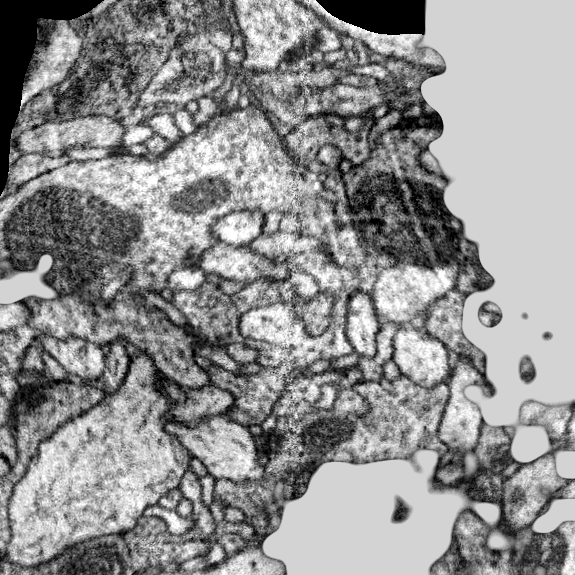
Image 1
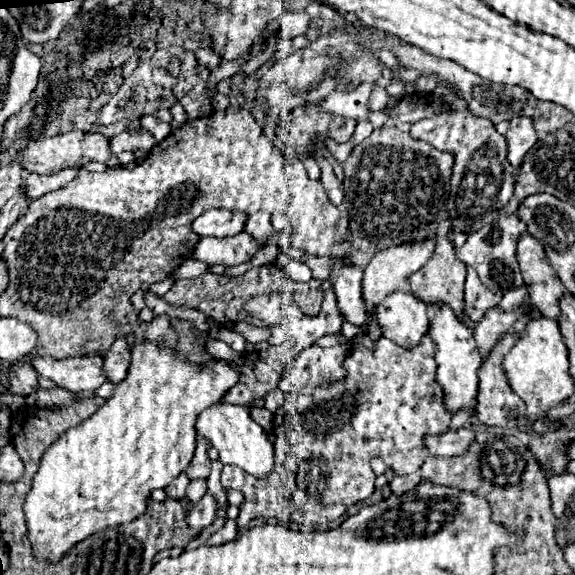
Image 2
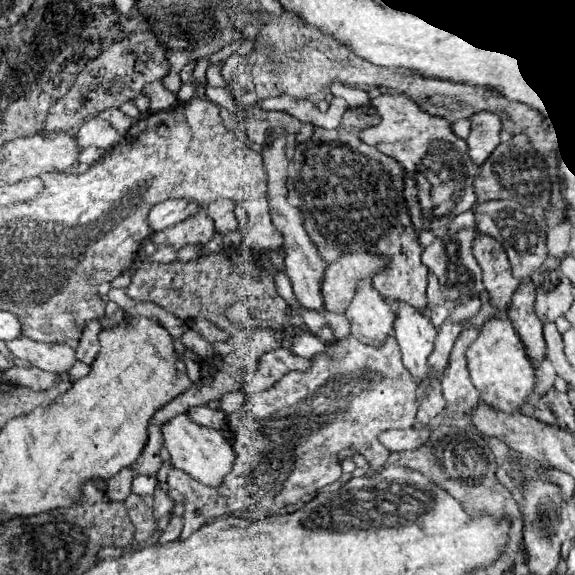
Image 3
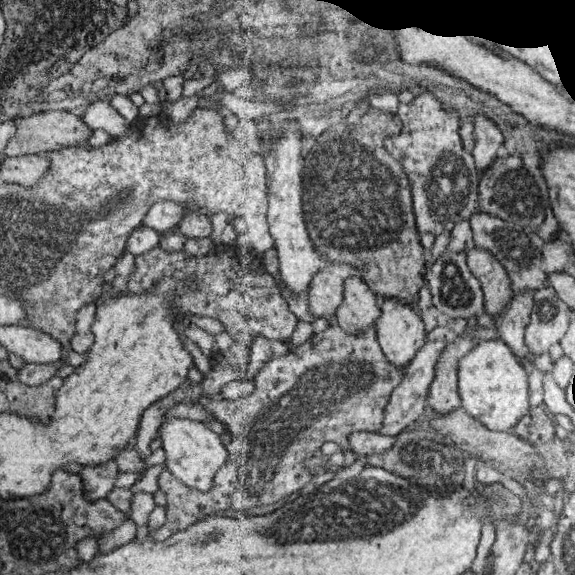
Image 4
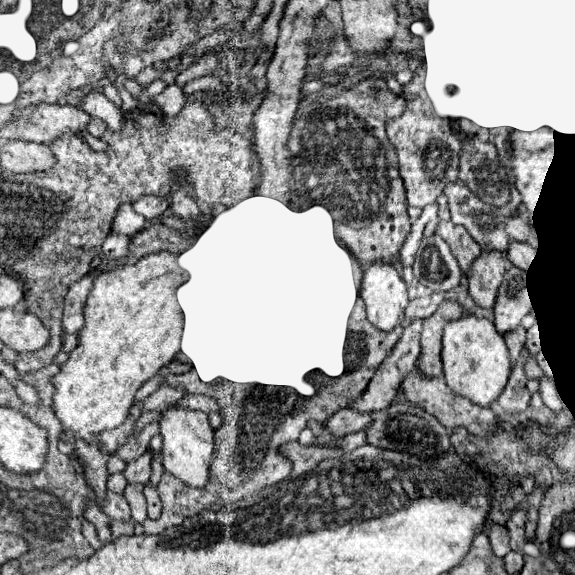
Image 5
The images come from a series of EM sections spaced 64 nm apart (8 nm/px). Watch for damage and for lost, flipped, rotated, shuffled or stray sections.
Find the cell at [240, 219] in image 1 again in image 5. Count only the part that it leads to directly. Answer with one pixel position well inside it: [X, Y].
[150, 207]

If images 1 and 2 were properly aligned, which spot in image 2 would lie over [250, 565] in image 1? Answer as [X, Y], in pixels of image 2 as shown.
[261, 553]

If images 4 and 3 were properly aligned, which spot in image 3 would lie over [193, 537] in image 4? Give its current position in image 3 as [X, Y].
[212, 534]

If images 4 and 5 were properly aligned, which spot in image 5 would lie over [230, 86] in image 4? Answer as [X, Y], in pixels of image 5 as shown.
[216, 69]

